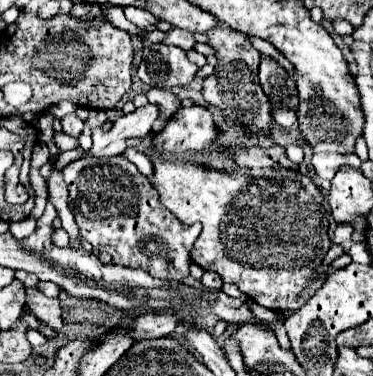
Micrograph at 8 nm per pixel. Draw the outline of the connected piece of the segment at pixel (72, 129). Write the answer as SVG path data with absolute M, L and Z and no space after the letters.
M67 114L61 118L61 126L63 126L63 132L67 136L79 136L83 132L83 120L77 116L77 114Z

